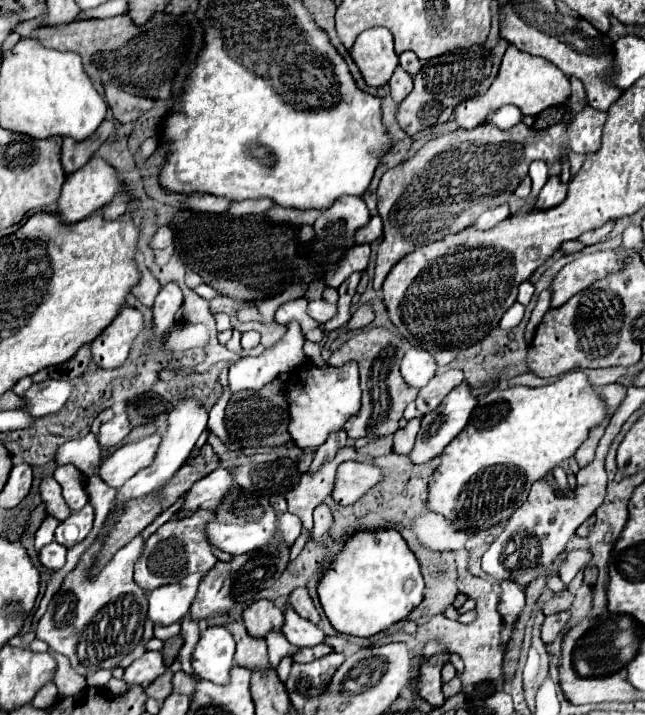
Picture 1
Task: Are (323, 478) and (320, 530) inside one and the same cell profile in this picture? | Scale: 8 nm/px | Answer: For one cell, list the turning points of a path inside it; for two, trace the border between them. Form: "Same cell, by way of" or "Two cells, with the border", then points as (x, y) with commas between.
Two cells, with the border (311, 532), (314, 528), (313, 514), (315, 508), (319, 506), (319, 504), (323, 503)

